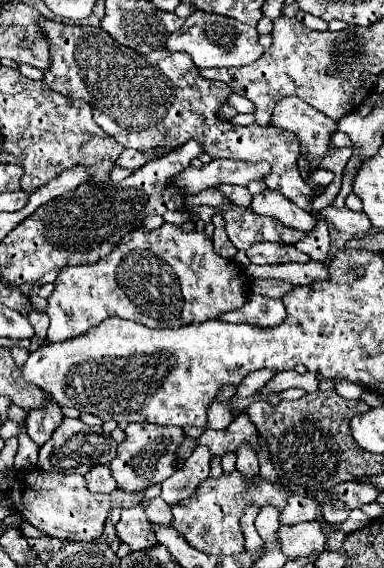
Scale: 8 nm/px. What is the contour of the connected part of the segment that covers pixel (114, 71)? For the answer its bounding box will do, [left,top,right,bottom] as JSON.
[43,19,311,209]

